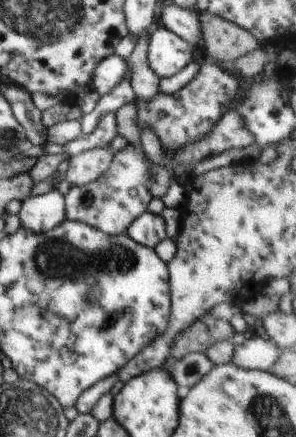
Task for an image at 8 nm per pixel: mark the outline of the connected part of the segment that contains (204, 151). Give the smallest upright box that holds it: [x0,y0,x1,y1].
[165,109,253,166]

